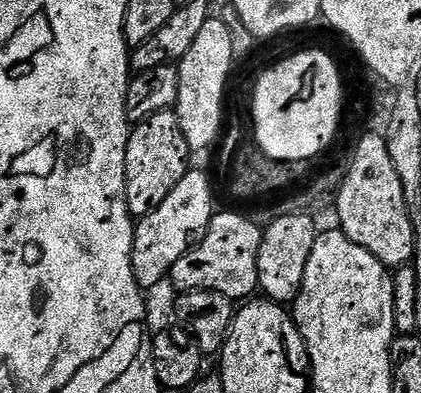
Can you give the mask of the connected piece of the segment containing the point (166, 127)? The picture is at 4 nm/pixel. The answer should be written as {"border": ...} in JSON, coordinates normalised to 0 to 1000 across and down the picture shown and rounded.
{"border":[[[416,280],[373,282],[371,290],[344,303],[340,313],[325,313],[311,326],[299,379],[299,420],[295,422],[295,501],[304,509],[304,542],[316,552],[340,552],[356,545],[432,461],[432,450],[447,443],[451,417],[437,407],[442,397],[442,366],[437,341],[428,333],[428,310],[418,305]]]}

